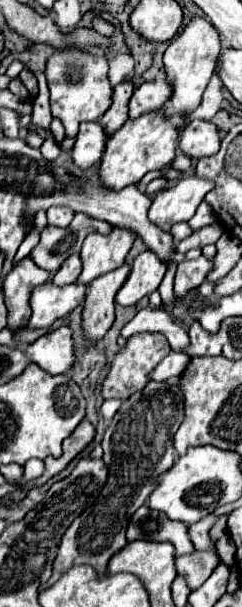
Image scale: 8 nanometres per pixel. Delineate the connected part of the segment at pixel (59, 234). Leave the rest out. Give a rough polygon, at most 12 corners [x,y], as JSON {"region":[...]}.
{"region":[[83,213],[67,229],[49,225],[31,251],[39,267],[55,273],[81,251],[89,233],[107,235],[111,223]]}

